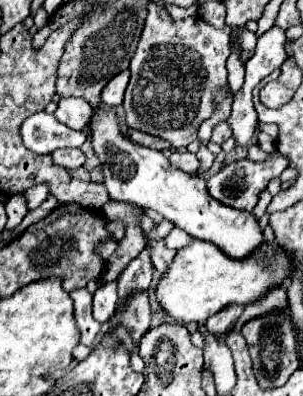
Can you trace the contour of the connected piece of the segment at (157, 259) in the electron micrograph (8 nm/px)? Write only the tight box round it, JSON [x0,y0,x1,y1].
[147,239,175,273]

